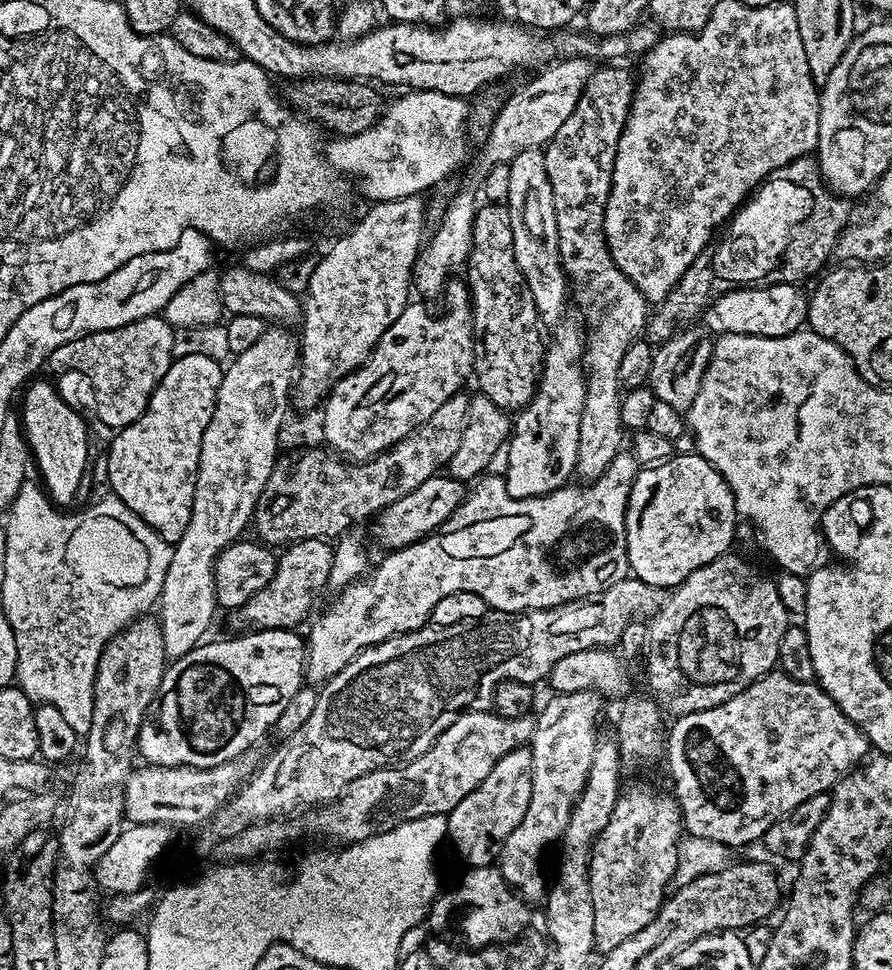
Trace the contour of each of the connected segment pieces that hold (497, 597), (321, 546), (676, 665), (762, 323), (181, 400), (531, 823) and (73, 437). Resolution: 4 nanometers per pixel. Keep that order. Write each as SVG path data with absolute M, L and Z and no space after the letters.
M621 450L607 470L597 480L585 483L584 488L572 488L565 486L548 493L547 496L531 496L530 498L514 498L510 494L508 485L503 475L485 475L477 479L471 485L470 491L465 495L464 501L454 510L454 514L444 524L441 531L433 532L432 535L422 538L417 544L411 544L405 548L398 548L387 553L388 556L380 565L373 567L363 578L352 584L339 589L336 601L317 618L312 624L312 629L306 632L306 676L313 685L320 686L327 682L332 676L336 676L345 666L351 662L360 652L367 648L373 648L383 640L389 640L392 636L399 636L401 632L413 632L425 627L432 619L434 606L446 594L455 592L469 592L478 594L488 603L489 609L498 612L527 612L538 608L557 608L559 604L570 604L573 602L587 601L587 596L599 597L605 590L616 581L625 579L629 575L628 551L626 550L626 518L624 511L628 509L630 490L636 481L638 463L631 451Z
M302 539L298 543L287 545L283 552L277 557L274 578L254 598L237 609L235 616L244 625L242 627L256 630L295 629L307 616L320 592L327 589L335 552L327 539Z
M722 555L694 570L694 574L676 585L648 624L647 691L661 709L673 717L710 710L734 698L734 694L746 690L746 686L777 667L778 642L782 642L782 634L786 634L790 623L788 608L779 597L778 586L772 576L763 576L750 561L732 555Z
M765 284L763 286L736 286L724 290L720 297L713 299L704 310L703 327L712 334L729 336L765 336L778 338L801 331L808 319L808 296L799 292L796 284Z
M188 352L184 357L182 356L173 359L170 370L166 370L166 378L162 378L162 382L154 390L143 414L132 424L127 424L125 428L119 429L113 435L116 437L113 438L112 445L108 448L108 484L112 487L109 488L111 495L119 498L132 513L138 518L142 518L142 522L149 524L162 539L169 542L180 540L186 530L186 525L190 522L190 514L194 506L194 486L198 478L198 454L202 450L202 434L206 434L206 426L210 426L210 418L214 414L214 402L218 398L218 386L224 377L224 368L214 357L207 356L204 352Z
M575 692L574 694L556 694L553 700L535 717L536 729L532 732L530 747L532 750L532 789L530 790L530 806L526 806L526 814L518 826L506 838L504 849L498 857L498 867L504 879L529 902L543 901L546 896L546 880L544 884L544 859L548 851L555 849L564 838L564 831L570 820L576 799L586 786L586 778L590 774L590 764L594 762L594 750L598 743L596 736L596 719L600 716L602 697L596 692Z
M39 380L29 383L23 389L22 431L34 457L35 467L36 464L40 467L39 479L47 495L57 505L68 506L64 504L75 498L76 491L84 480L84 471L88 468L88 428L84 425L83 418L56 393L54 385Z

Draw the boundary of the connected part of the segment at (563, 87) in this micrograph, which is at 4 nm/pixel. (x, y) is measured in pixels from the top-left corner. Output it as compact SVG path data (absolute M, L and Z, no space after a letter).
M565 57L564 61L542 71L536 78L516 91L499 107L495 121L489 128L487 138L472 164L465 167L460 188L451 198L438 228L430 242L425 243L416 258L413 268L413 283L424 294L439 295L454 268L460 269L467 263L472 248L473 220L478 207L478 197L483 189L487 174L494 166L509 164L514 157L526 149L545 147L558 132L563 122L570 118L571 111L578 104L582 90L595 72L596 64L584 57Z

